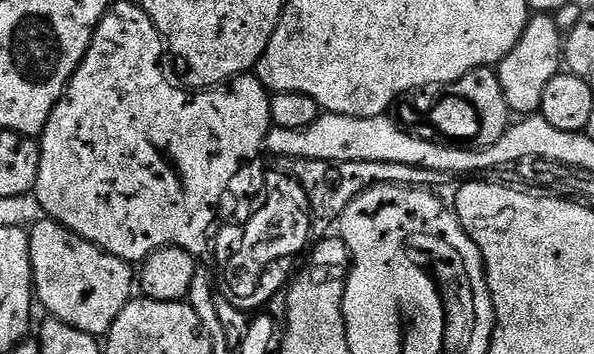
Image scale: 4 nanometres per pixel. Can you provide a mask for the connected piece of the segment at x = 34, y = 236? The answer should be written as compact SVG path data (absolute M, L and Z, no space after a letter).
M49 217L39 218L35 227L29 228L30 233L30 264L34 270L34 293L37 302L42 302L47 316L64 321L76 329L95 337L105 336L110 326L120 317L126 304L132 298L136 287L136 271L120 257L101 251L92 241L72 233L64 225L60 225Z

